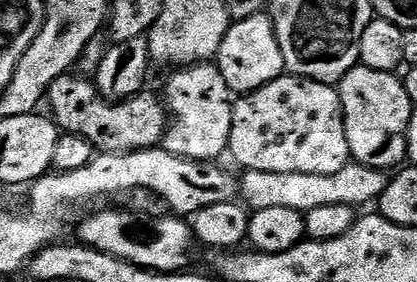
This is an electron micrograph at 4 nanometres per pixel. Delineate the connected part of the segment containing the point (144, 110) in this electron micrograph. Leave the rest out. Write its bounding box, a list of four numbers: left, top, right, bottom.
[47,73,169,155]

